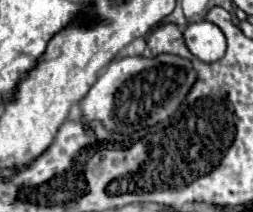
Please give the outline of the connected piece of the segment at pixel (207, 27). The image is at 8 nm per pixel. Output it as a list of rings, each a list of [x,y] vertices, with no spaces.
[[[208,21],[190,23],[184,29],[184,43],[188,51],[198,57],[202,63],[216,63],[226,53],[226,37],[224,33]]]

